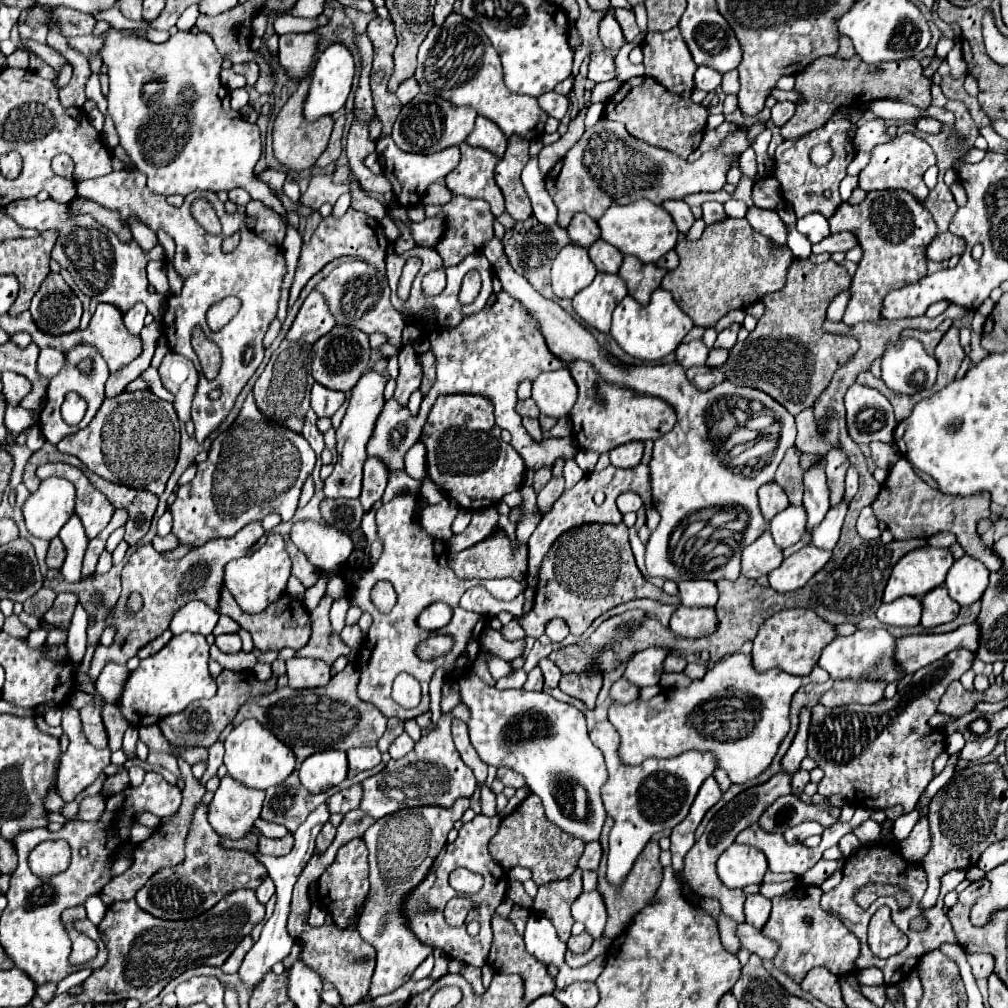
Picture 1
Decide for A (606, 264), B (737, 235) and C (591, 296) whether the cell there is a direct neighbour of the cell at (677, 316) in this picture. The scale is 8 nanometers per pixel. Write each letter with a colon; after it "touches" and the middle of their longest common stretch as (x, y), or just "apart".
A: apart
B: touches (678, 304)
C: touches (618, 303)

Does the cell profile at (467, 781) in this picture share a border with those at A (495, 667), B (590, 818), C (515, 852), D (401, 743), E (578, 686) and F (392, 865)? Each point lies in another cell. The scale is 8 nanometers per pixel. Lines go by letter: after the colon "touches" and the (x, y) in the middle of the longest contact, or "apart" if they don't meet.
A: apart
B: touches (467, 709)
C: apart
D: touches (405, 754)
E: apart
F: touches (423, 805)

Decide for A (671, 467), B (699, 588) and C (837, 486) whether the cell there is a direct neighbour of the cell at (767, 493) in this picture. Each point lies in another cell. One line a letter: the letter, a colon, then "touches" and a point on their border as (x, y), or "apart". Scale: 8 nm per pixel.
A: touches (758, 503)
B: apart
C: apart

